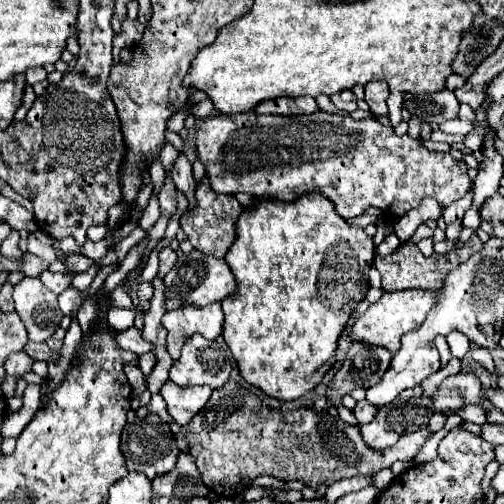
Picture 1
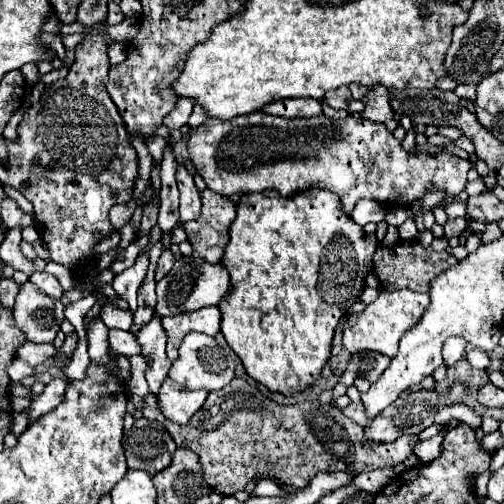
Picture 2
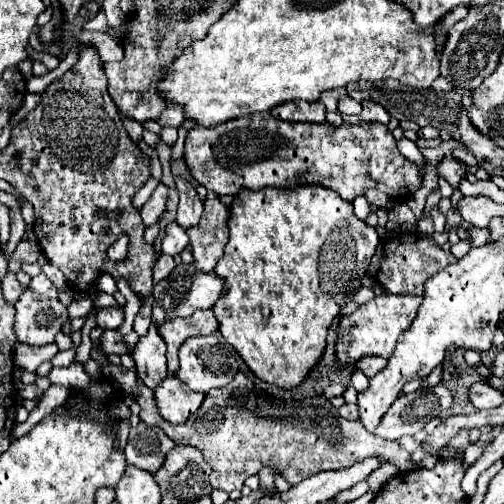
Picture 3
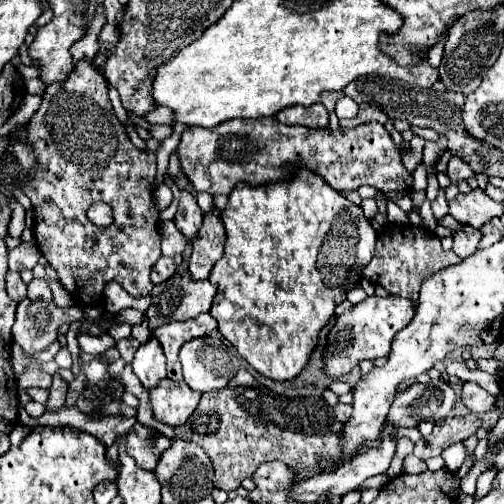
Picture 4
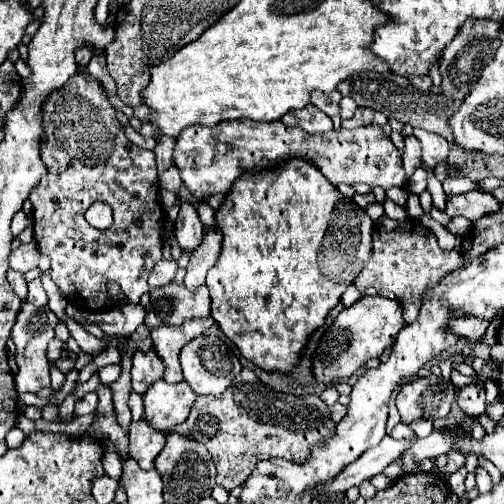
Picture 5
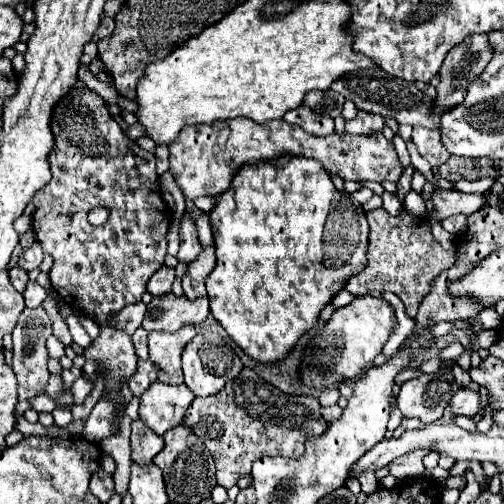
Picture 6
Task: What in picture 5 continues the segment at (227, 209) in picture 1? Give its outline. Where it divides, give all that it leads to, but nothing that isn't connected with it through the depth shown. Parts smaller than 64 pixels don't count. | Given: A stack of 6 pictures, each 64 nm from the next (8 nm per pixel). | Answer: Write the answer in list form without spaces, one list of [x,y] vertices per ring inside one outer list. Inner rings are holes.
[[[218,228],[206,230],[200,248],[196,252],[192,252],[192,256],[190,256],[184,286],[192,292],[196,288],[200,288],[204,284],[204,278],[206,278],[208,270],[216,264],[218,256],[220,256],[220,230]]]

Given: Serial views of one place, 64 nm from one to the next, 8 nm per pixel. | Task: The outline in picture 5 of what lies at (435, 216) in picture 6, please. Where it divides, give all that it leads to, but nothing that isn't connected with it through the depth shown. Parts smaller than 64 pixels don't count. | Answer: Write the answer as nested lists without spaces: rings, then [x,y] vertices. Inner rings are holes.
[[[472,190],[472,192],[464,192],[464,194],[446,196],[446,210],[444,212],[450,218],[466,216],[470,222],[476,222],[480,216],[490,214],[490,212],[498,212],[498,210],[500,210],[500,202],[490,192]]]

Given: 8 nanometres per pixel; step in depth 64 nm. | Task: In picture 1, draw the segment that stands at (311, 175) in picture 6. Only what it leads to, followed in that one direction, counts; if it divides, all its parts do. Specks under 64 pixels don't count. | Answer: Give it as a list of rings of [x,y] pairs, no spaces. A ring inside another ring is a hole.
[[[310,192],[308,196],[300,196],[300,200],[294,200],[292,204],[284,204],[282,200],[272,200],[272,198],[256,198],[256,204],[246,206],[244,212],[240,214],[238,222],[236,222],[236,240],[232,242],[232,248],[228,250],[228,254],[224,256],[224,260],[228,262],[234,278],[236,278],[236,292],[232,292],[228,298],[222,300],[222,310],[224,310],[224,330],[222,336],[230,348],[230,352],[234,354],[240,374],[246,382],[250,382],[252,386],[264,390],[268,396],[278,398],[278,400],[296,400],[302,394],[306,394],[308,390],[316,388],[316,384],[322,382],[324,374],[330,370],[330,366],[334,364],[334,352],[336,352],[336,340],[340,336],[340,332],[344,330],[348,318],[352,316],[352,312],[356,310],[358,302],[366,296],[370,284],[368,284],[368,272],[372,268],[372,260],[374,260],[374,240],[358,226],[348,224],[342,216],[338,216],[336,208],[332,208],[332,200],[328,200],[326,196],[320,196],[318,192]]]

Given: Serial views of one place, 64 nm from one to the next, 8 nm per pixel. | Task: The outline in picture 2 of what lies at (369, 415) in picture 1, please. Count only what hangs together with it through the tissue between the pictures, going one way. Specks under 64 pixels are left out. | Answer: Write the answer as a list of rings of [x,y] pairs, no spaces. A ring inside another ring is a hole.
[[[352,402],[348,408],[344,408],[342,410],[344,412],[344,416],[348,416],[348,418],[352,418],[356,424],[360,424],[360,426],[366,426],[366,414],[364,414],[364,406],[362,406],[362,402]]]

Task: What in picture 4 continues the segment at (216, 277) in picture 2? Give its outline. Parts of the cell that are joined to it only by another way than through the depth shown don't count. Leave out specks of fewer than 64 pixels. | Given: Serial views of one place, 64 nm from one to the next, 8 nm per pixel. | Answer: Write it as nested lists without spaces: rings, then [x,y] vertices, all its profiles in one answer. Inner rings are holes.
[[[188,272],[174,274],[170,280],[152,288],[152,304],[146,310],[150,330],[166,322],[190,320],[208,312],[216,296],[216,286],[208,280],[192,280]]]

